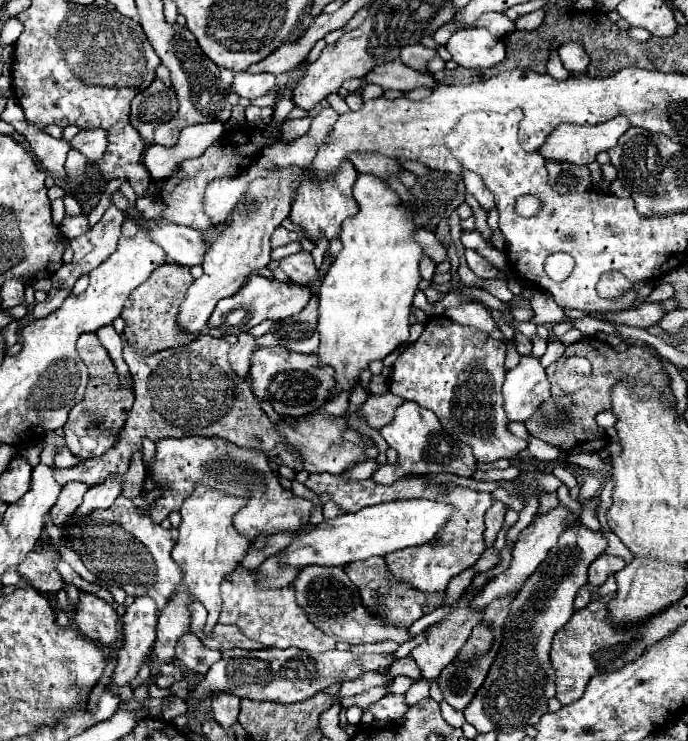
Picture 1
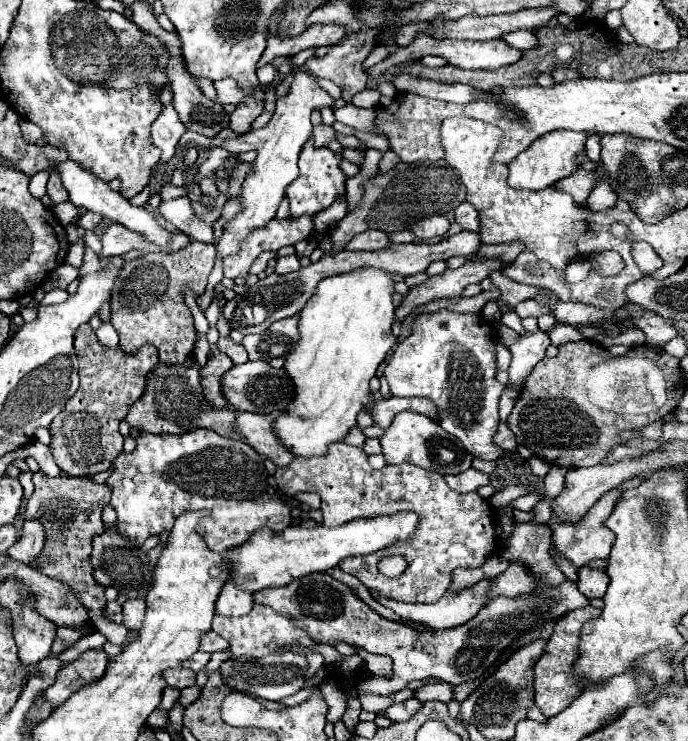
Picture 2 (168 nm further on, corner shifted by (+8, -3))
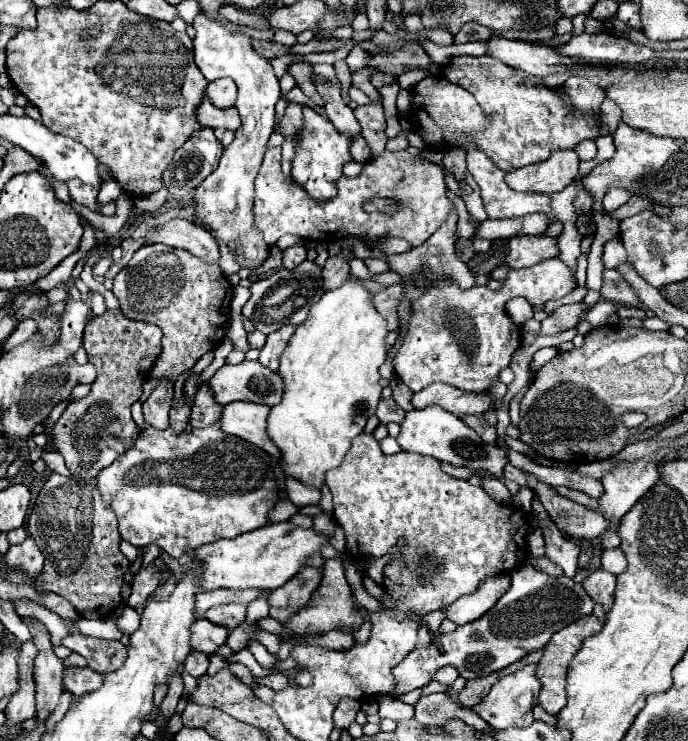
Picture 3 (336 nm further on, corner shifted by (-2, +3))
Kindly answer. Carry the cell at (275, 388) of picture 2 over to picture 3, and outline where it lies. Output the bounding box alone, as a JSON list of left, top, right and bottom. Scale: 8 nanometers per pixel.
[210,361,284,405]

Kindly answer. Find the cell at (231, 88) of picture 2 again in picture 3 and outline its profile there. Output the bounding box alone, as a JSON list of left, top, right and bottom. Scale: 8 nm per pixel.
[206,79,236,109]

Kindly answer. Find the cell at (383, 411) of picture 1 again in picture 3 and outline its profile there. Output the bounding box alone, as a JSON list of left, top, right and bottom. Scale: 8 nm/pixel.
[412,383,492,417]

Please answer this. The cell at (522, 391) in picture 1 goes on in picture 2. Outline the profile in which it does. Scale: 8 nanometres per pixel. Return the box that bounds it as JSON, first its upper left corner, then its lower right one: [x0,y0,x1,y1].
[508,329,550,385]

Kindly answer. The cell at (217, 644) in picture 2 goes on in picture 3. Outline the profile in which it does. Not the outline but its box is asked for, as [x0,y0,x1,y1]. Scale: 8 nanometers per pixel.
[192,617,230,653]

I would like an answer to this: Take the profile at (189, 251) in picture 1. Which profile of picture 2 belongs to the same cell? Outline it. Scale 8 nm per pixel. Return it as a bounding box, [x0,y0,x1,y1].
[52,159,172,251]

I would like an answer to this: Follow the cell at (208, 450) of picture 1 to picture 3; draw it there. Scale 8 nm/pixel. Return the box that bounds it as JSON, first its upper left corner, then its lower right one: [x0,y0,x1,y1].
[96,423,278,559]

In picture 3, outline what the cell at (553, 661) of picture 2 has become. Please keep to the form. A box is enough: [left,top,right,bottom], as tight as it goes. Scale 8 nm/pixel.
[538,613,602,715]

